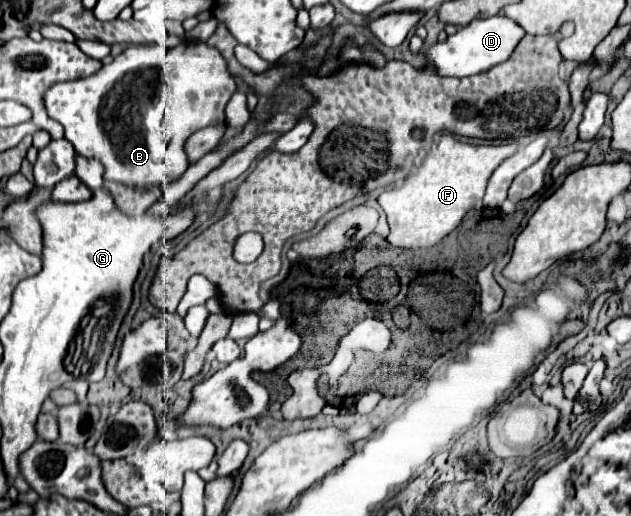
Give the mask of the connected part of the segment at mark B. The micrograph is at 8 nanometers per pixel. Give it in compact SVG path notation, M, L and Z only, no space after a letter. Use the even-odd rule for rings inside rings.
M183 41L173 49L131 45L95 75L51 85L43 101L47 113L63 125L65 139L71 141L75 151L103 163L105 179L133 187L151 187L169 185L183 175L187 165L181 165L181 147L195 131L225 123L225 105L235 91L237 83L215 47L199 41Z

